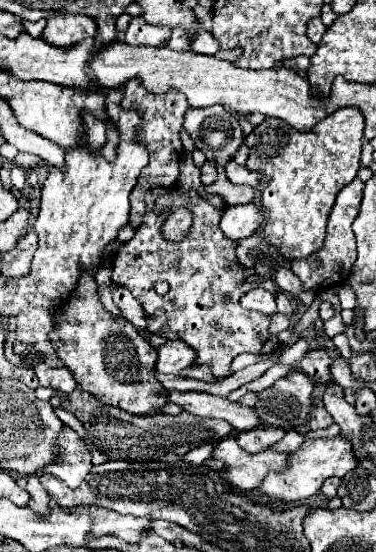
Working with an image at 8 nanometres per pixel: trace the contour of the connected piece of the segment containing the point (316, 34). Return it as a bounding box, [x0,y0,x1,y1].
[308,17,326,43]

